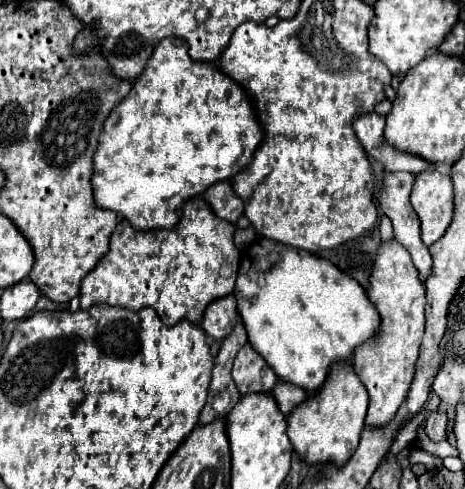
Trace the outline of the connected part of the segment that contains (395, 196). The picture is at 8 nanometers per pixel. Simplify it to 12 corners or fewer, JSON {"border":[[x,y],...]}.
{"border":[[387,172],[375,198],[421,280],[431,254],[409,202],[413,174]]}

